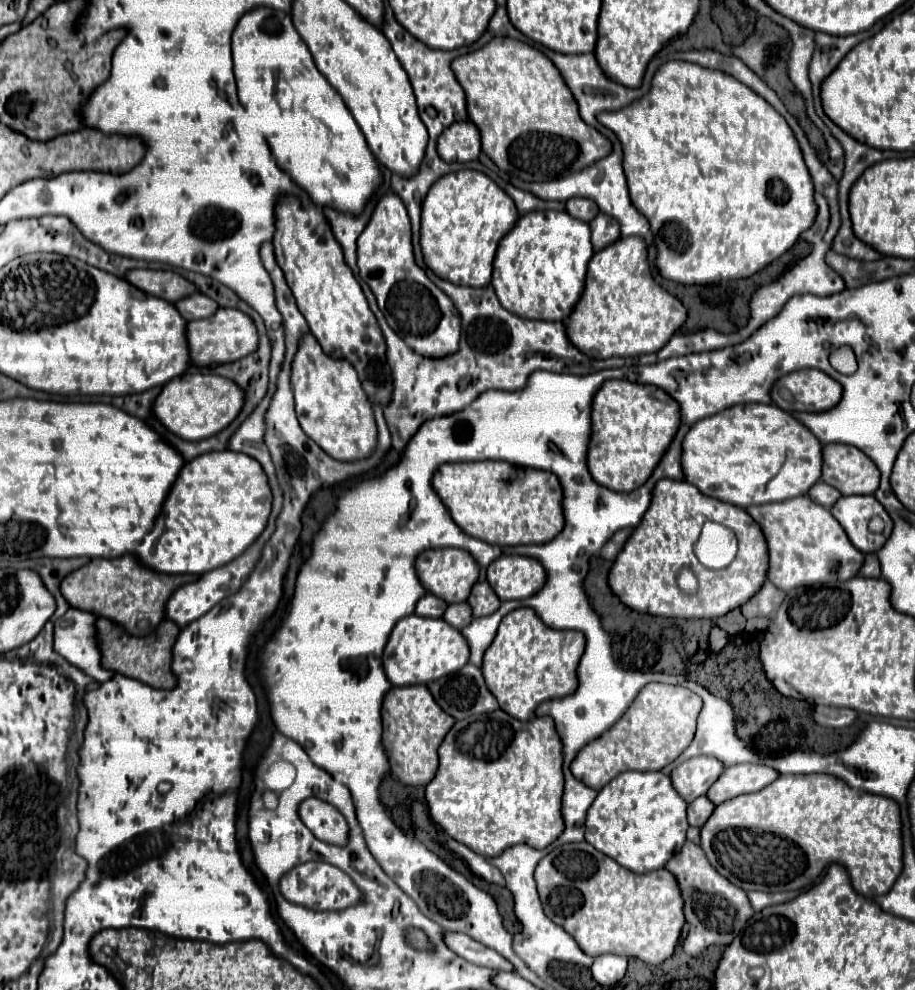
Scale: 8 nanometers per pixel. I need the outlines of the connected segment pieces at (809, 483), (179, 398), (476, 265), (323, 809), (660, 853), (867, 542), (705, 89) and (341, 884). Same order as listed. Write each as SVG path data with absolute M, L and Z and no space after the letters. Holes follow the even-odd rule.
M735 405L723 413L717 413L715 417L707 417L691 425L683 439L681 465L685 481L695 485L701 493L747 509L751 505L777 503L807 495L807 491L821 479L823 445L803 423L799 423L791 413L779 409L777 405Z
M187 373L163 387L159 397L155 399L153 413L167 429L171 429L181 439L201 441L223 431L241 413L243 405L245 393L243 389L239 389L239 385L235 385L235 381L227 381L227 377L219 375Z
M461 169L441 177L427 193L421 213L421 249L427 267L455 285L489 285L499 241L517 219L513 199L485 173Z
M311 797L299 805L299 813L301 821L317 839L341 847L349 843L349 825L333 805Z
M625 771L609 781L587 811L585 839L633 873L649 873L667 865L687 839L687 803L661 771Z
M849 495L841 497L831 507L833 517L843 525L851 543L863 553L879 551L893 531L893 521L887 515L885 507L873 495ZM879 515L885 521L883 533L869 533L867 523L871 517Z
M667 61L665 65L657 69L653 77L653 87L645 97L641 97L639 101L633 101L631 105L619 111L603 111L599 113L597 119L605 127L609 127L623 145L623 153L625 153L623 167L625 167L625 175L629 183L629 195L631 195L631 201L637 205L637 209L651 223L651 231L655 235L655 245L659 251L657 267L665 279L671 279L683 285L707 285L707 283L723 281L723 279L751 277L753 273L761 271L765 265L779 259L799 239L799 235L813 225L817 217L817 205L813 197L815 193L813 179L805 165L801 147L793 135L793 129L763 97L759 97L759 93L755 93L753 89L749 89L747 85L743 85L741 81L737 81L735 77L723 71L707 69L689 61Z
M326 861L307 862L291 869L281 879L281 893L291 903L297 903L315 911L339 911L339 909L359 905L359 901L363 901L363 893L351 881L351 877L339 871L339 867Z

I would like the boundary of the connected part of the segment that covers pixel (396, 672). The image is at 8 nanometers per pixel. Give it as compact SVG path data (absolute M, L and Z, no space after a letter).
M421 615L403 617L395 625L383 653L387 679L395 687L431 683L443 675L459 671L467 663L469 663L469 643L461 635L461 631L451 627L445 619L433 619L433 617L421 617Z

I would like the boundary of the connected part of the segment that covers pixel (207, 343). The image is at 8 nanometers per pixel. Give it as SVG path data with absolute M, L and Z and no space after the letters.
M221 307L213 317L187 323L187 343L193 365L215 365L243 359L259 349L259 333L255 321L239 309Z

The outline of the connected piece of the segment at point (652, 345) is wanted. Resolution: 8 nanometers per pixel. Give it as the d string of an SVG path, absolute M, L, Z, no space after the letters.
M625 237L589 261L585 293L565 319L571 343L587 357L637 357L657 353L673 333L685 323L687 309L679 299L659 287L647 263L647 243L643 237Z

